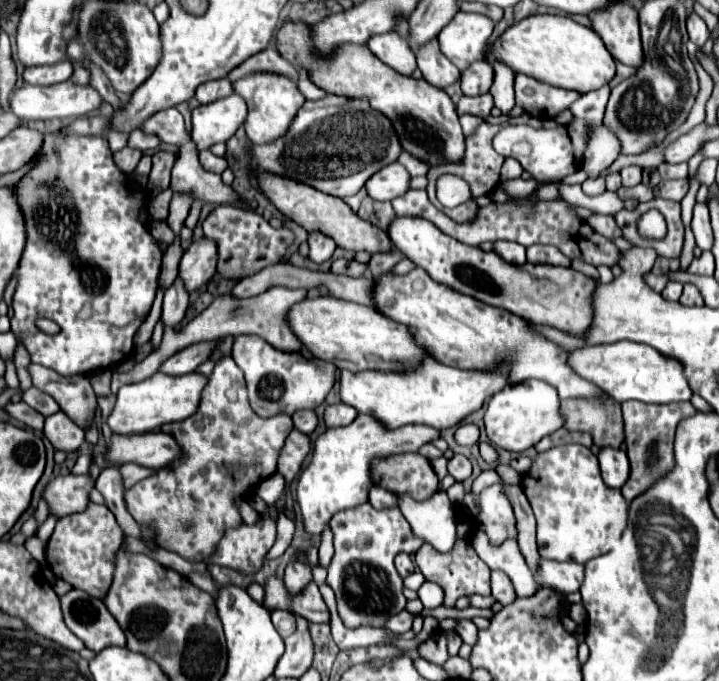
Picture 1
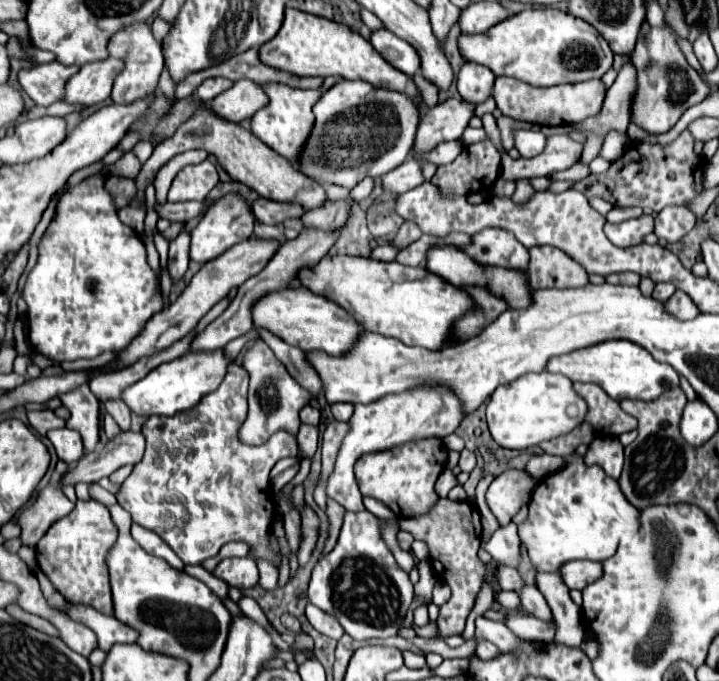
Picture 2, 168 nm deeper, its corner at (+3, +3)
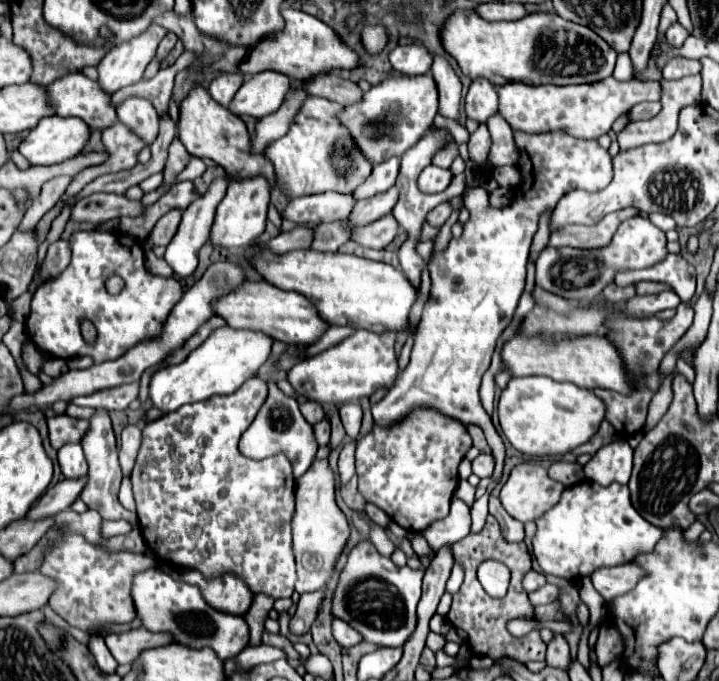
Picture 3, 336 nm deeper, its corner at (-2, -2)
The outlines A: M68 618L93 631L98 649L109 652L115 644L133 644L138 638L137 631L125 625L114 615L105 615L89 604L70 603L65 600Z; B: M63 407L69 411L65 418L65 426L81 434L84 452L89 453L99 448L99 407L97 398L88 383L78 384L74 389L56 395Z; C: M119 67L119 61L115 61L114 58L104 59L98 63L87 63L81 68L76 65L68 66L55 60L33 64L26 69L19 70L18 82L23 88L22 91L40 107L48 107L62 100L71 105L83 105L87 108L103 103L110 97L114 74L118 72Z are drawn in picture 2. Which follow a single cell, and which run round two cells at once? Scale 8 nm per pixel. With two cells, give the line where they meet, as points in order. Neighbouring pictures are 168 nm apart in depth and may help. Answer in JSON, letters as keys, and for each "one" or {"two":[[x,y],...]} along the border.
{"A":"one","B":"one","C":{"two":[[79,67],[78,71],[65,82],[64,92],[61,96],[62,99]]}}

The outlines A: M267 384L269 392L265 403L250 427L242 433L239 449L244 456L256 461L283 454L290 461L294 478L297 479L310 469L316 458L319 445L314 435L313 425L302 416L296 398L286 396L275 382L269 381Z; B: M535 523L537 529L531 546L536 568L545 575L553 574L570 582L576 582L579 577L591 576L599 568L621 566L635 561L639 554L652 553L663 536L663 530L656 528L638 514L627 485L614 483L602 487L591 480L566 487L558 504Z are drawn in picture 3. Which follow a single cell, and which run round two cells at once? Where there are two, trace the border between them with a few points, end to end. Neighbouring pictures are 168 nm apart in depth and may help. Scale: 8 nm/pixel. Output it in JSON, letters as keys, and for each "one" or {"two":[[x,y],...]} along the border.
{"A":"one","B":"one"}

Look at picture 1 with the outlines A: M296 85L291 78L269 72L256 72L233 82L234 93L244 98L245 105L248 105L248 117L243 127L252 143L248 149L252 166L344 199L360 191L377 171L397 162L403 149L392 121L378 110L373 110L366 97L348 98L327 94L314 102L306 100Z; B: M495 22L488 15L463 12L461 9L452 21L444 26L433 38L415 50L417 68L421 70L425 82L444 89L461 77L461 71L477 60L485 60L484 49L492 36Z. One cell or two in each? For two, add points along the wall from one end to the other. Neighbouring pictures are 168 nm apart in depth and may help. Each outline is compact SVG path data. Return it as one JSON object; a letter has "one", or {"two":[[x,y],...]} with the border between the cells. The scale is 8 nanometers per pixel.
{"A":{"two":[[306,100],[296,112],[284,133],[273,141],[252,144]]},"B":{"two":[[437,38],[440,51],[460,71]]}}

